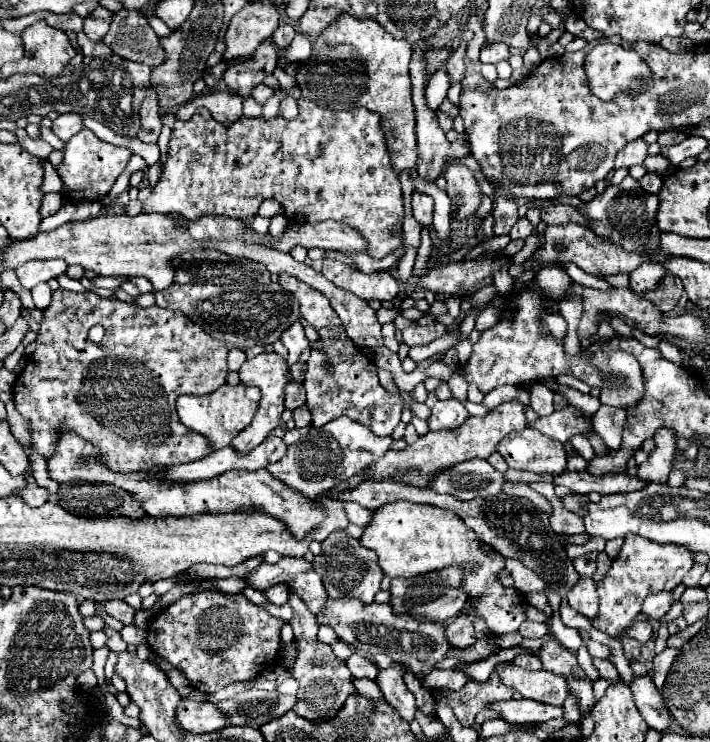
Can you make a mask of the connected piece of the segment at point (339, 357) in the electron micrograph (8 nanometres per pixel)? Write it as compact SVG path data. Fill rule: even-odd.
M280 273L278 283L286 285L292 291L292 295L300 303L300 319L312 325L322 337L322 349L310 352L311 355L306 363L308 365L306 377L302 383L306 389L306 407L312 413L312 425L322 427L328 421L346 415L354 421L360 421L360 425L368 427L374 435L392 435L394 427L400 423L402 399L400 395L388 395L384 391L376 375L376 365L372 361L366 361L360 347L356 347L348 339L348 335L342 329L342 323L338 323L340 319L334 319L338 315L332 309L330 301L324 295L320 295L314 287L298 281L288 273ZM328 363L332 363L334 367L334 371L330 373L326 371Z

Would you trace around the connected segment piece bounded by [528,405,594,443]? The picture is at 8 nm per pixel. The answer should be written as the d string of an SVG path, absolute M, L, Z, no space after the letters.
M572 405L564 407L562 411L554 411L548 417L540 417L534 423L528 423L528 427L538 429L540 433L544 433L550 439L556 439L560 443L566 443L574 435L590 435L590 433L594 433L594 429L590 425L590 419L586 419Z

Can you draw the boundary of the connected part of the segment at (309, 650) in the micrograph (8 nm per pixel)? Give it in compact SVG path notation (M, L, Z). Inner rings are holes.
M290 595L288 603L294 609L294 619L290 621L290 625L294 629L294 641L296 641L296 663L292 667L292 677L300 683L300 689L296 695L298 701L296 701L296 707L292 707L292 711L312 723L322 723L324 719L332 719L340 711L340 707L344 707L346 699L356 693L352 685L352 673L348 671L346 663L332 653L330 645L324 645L316 639L316 633L318 633L316 615L308 611L302 599L298 599L296 595Z

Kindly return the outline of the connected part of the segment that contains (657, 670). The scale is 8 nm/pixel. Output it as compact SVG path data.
M668 647L668 649L664 649L662 653L658 653L658 655L654 657L654 685L656 685L658 689L664 685L664 679L666 679L666 675L668 675L670 665L672 665L672 661L676 659L676 655L678 655L678 649Z

